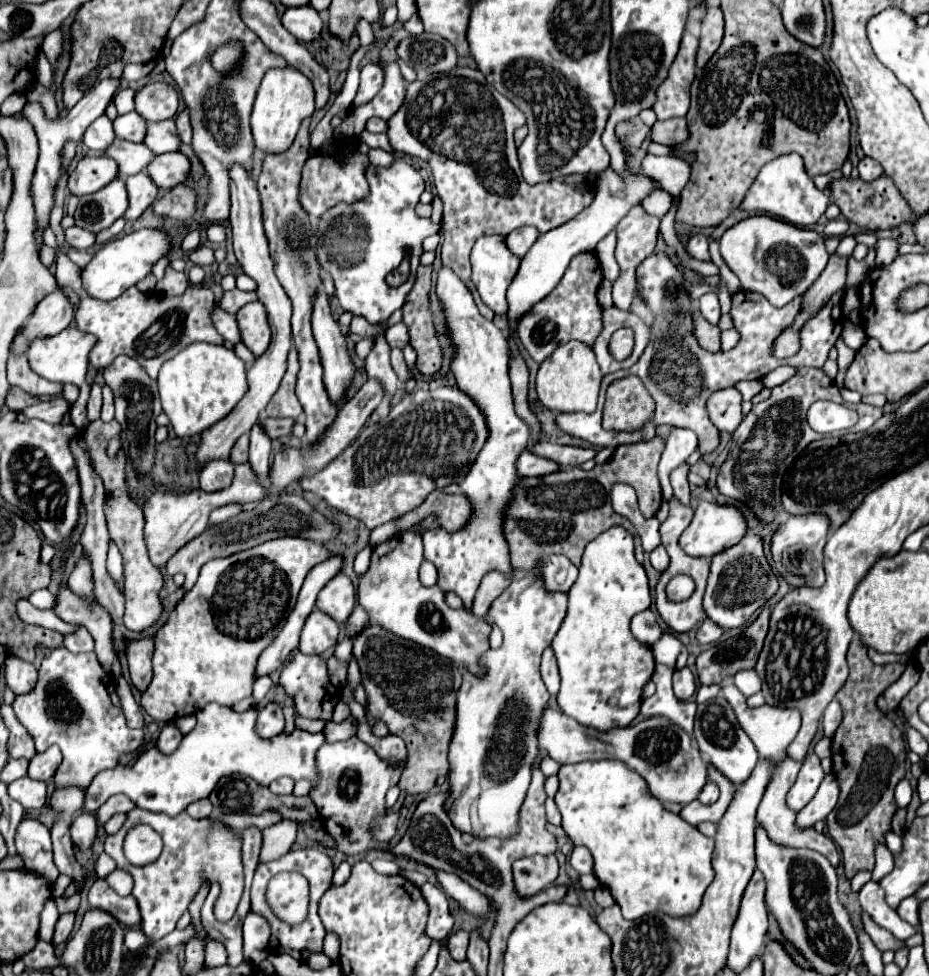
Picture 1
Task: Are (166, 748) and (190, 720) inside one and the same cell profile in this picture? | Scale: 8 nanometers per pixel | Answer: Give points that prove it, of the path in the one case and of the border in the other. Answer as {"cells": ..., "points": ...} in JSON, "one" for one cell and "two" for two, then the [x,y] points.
{"cells":"two","points":[[173,721],[174,724],[176,724],[176,726],[179,728],[180,732],[185,737]]}

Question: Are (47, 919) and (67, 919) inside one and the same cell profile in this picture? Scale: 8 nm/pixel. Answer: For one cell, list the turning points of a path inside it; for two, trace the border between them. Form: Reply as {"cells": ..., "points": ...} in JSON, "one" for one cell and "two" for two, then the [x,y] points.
{"cells":"two","points":[[52,943],[53,932],[60,915]]}

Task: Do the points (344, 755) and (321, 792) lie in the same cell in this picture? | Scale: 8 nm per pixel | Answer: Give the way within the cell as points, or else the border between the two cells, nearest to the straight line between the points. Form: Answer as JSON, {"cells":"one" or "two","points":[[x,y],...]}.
{"cells":"one","points":[[336,775]]}

